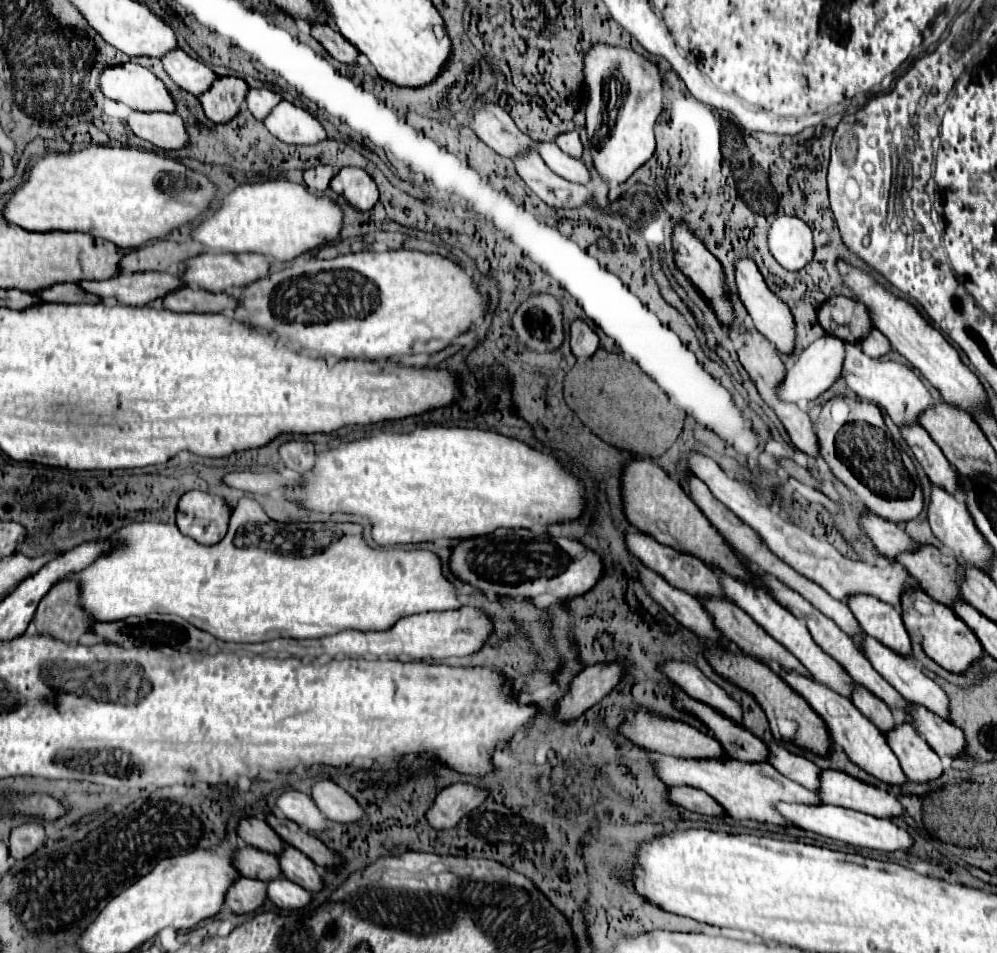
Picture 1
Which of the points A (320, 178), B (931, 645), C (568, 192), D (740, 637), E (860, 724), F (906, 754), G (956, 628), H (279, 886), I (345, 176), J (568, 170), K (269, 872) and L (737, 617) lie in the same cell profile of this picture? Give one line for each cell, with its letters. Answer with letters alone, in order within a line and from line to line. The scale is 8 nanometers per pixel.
A
B G
C
D L
E
F
H
I
J
K

